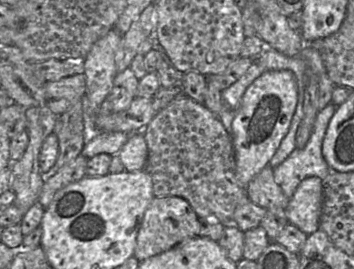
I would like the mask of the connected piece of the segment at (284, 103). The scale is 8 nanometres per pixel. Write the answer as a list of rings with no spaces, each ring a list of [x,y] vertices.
[[[271,70],[261,74],[246,89],[232,121],[236,176],[244,188],[267,165],[286,136],[298,100],[294,74],[289,70]]]

